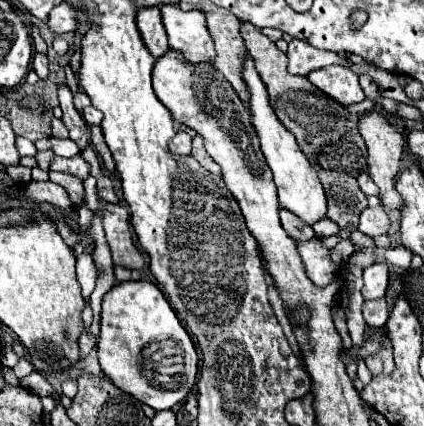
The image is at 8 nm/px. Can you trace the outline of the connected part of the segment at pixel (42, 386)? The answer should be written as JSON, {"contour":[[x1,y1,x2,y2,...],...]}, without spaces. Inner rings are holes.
{"contour":[[37,371,20,380,20,385,33,391,39,397,51,396,57,399,57,392,48,381]]}

